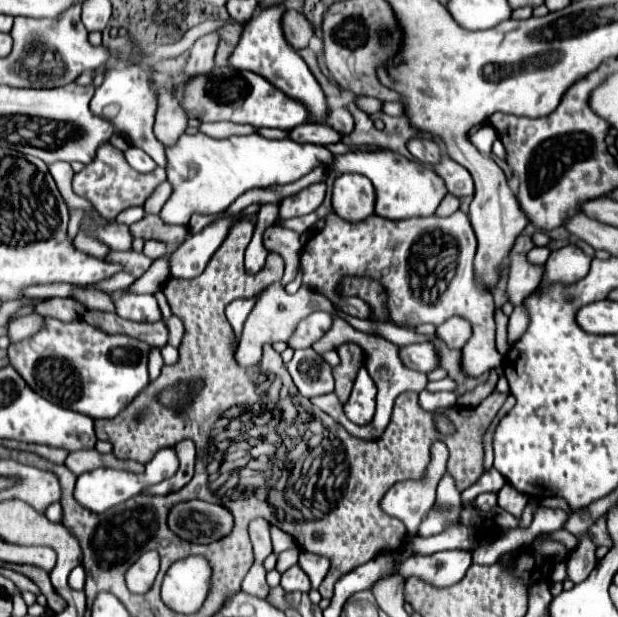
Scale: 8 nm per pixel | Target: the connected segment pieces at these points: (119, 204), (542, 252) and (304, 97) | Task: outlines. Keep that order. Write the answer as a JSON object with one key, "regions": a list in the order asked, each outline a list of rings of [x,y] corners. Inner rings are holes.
{"regions":[[[[102,144],[98,148],[94,164],[88,164],[82,172],[74,176],[72,188],[78,196],[90,200],[106,220],[114,220],[122,210],[142,206],[144,200],[154,192],[154,188],[164,180],[166,172],[162,168],[156,168],[154,172],[148,174],[140,174],[134,168],[128,168],[128,162],[124,160],[124,154],[118,148],[114,148],[112,144]]],[[[532,248],[528,254],[526,254],[526,258],[528,258],[528,262],[530,264],[544,264],[546,260],[548,260],[548,254],[550,254],[550,250],[548,248]]],[[[272,6],[272,8],[262,8],[246,26],[242,32],[242,38],[238,46],[234,48],[230,56],[230,66],[238,70],[252,70],[266,78],[272,86],[282,90],[288,98],[304,104],[308,108],[308,118],[312,122],[324,122],[324,116],[328,114],[328,104],[326,96],[308,70],[306,62],[298,56],[298,52],[284,40],[282,28],[280,28],[280,16],[284,14],[282,6]]]]}

